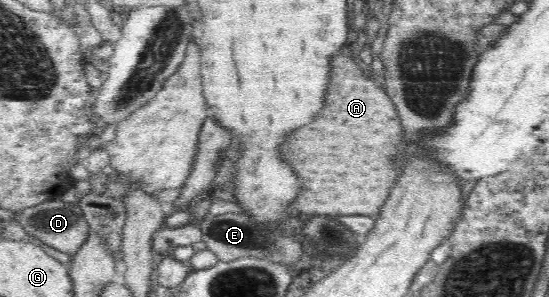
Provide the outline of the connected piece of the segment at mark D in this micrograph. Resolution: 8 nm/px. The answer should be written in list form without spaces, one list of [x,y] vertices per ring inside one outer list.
[[[60,198],[51,199],[51,201],[43,201],[39,205],[27,207],[17,214],[25,233],[31,234],[43,243],[72,256],[87,241],[87,235],[90,233],[90,226],[85,220],[83,210],[78,202],[64,202]]]

